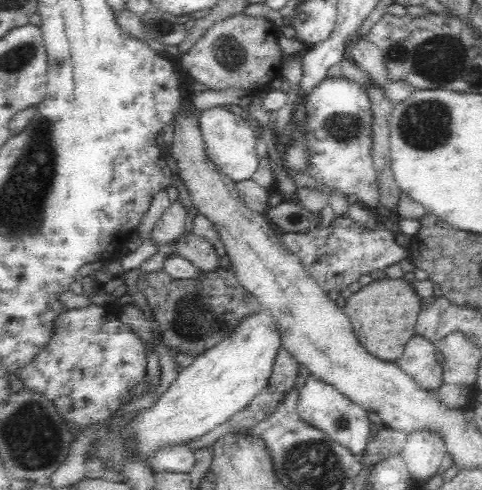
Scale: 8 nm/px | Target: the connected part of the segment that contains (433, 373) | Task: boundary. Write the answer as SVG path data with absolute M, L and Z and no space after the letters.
M415 335L407 341L403 357L395 361L421 388L428 391L440 382L441 366L435 358L435 347L434 342Z

